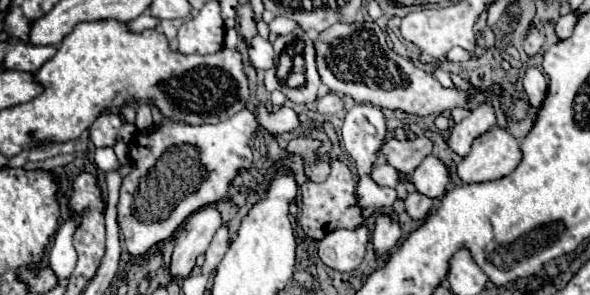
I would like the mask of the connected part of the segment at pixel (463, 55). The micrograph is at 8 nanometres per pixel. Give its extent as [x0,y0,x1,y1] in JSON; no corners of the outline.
[447,47,473,63]

